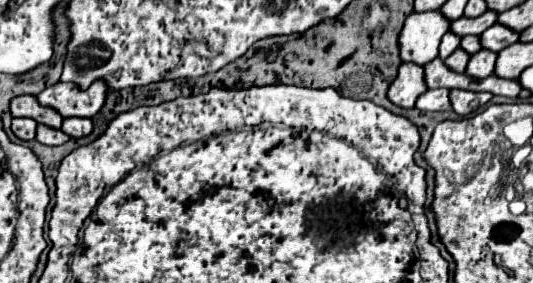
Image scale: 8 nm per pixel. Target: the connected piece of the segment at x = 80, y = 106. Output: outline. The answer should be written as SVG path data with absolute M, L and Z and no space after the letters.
M96 80L86 90L76 88L76 84L56 82L48 86L44 92L40 92L38 102L42 106L50 106L58 110L64 118L70 116L92 118L104 106L106 94L108 94L108 86L104 84L104 80Z

